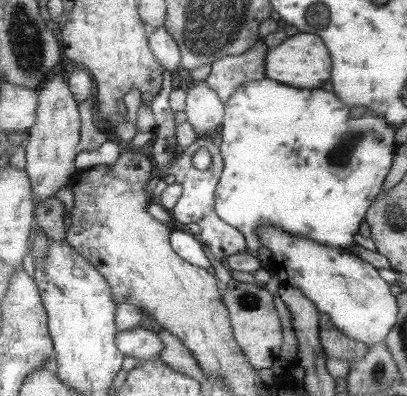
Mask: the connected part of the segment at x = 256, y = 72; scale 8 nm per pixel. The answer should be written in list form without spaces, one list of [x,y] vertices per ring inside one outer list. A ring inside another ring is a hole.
[[[259,39],[259,43],[247,52],[227,56],[212,64],[211,73],[203,82],[207,82],[225,103],[239,86],[265,77],[267,51],[269,47]]]

